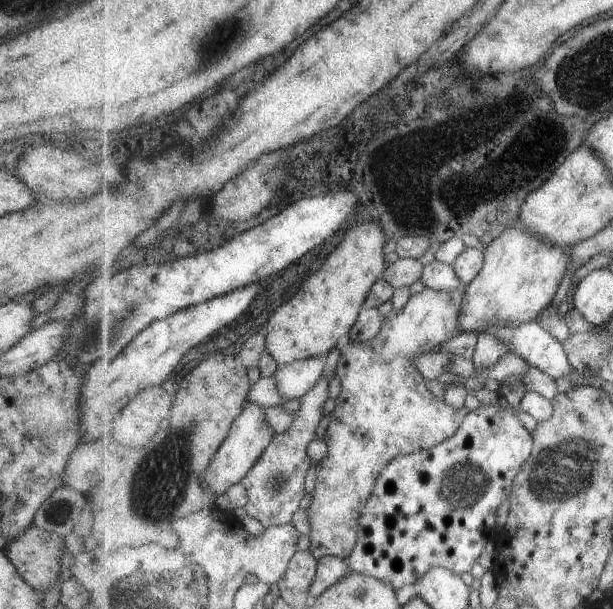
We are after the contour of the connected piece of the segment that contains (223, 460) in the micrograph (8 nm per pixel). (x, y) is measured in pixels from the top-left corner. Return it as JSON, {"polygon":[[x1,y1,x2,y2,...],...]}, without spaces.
{"polygon":[[249,400,243,414,236,419,231,427,231,434,228,435,223,446,220,447,219,453,215,455,206,470,207,482,217,495,224,493,234,483,242,481,248,475,256,462,263,457,264,451,271,445,275,435,275,429,267,418,267,408]]}

